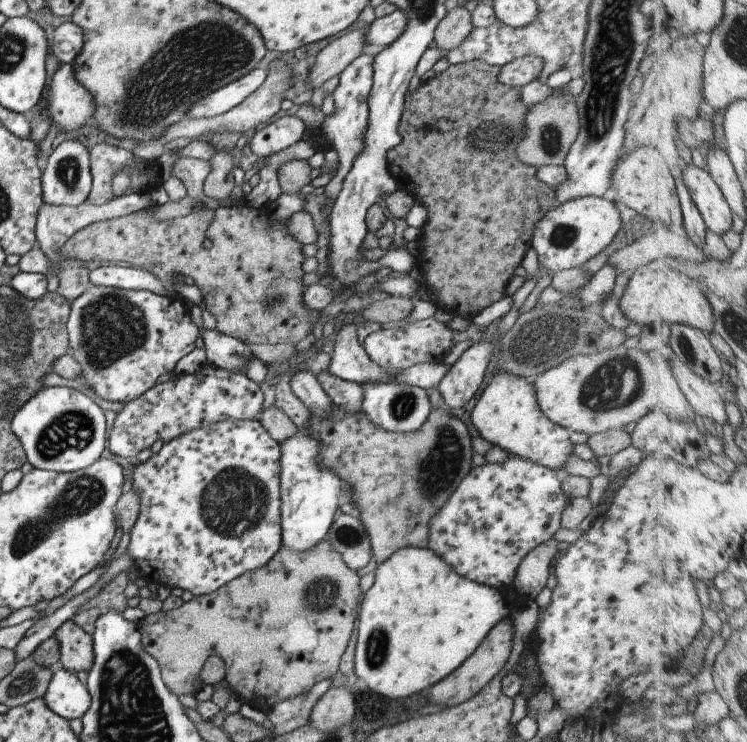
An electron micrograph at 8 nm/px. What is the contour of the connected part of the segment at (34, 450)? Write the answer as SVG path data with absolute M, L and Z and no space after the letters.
M47 386L47 388L39 388L28 402L18 408L11 418L10 430L17 436L18 442L23 448L26 462L33 469L69 473L85 469L100 458L105 448L105 434L107 434L105 426L103 411L93 399L69 388Z

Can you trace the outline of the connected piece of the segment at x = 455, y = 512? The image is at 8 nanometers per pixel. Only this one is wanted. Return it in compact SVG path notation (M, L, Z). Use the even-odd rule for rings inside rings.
M509 455L505 462L501 464L488 464L485 462L482 466L472 467L468 471L468 474L459 482L455 491L446 499L446 502L440 507L440 510L427 522L426 528L428 531L428 550L432 551L450 570L455 572L460 578L465 578L470 582L475 582L479 585L484 585L494 590L501 590L506 588L508 592L511 592L511 596L508 596L513 604L519 604L523 607L523 602L531 598L525 598L523 595L516 593L513 582L515 581L515 572L519 567L519 563L523 561L523 558L531 551L535 546L550 540L555 532L560 528L561 513L565 509L565 504L568 502L568 498L563 495L561 489L561 475L559 472L555 472L552 469L546 468L542 465L530 462L520 457Z

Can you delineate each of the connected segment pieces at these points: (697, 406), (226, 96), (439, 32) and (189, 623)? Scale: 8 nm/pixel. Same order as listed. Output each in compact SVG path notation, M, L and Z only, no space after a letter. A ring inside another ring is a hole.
M672 346L672 351L671 364L675 379L697 415L708 416L719 425L727 425L730 417L726 410L726 401L717 390L718 384L693 372L680 349Z
M255 68L238 80L215 90L199 100L186 115L186 118L199 119L215 117L238 106L249 94L252 94L265 81L264 69Z
M455 6L437 24L434 31L435 44L441 51L451 51L461 45L473 29L470 13Z
M325 537L320 542L317 542L312 549L309 549L308 552L293 552L282 544L277 553L272 558L269 558L269 561L264 566L241 574L238 578L221 586L214 592L209 592L209 594L205 595L193 595L188 602L178 602L177 609L171 611L161 610L156 614L145 614L142 619L136 622L136 628L141 638L142 647L157 662L163 685L173 695L190 694L193 696L198 692L202 687L201 682L197 682L198 671L209 656L217 656L224 665L223 680L227 682L235 696L252 707L266 711L279 702L305 695L315 684L326 679L332 679L337 673L338 663L349 643L353 622L357 618L357 604L361 598L360 582L361 579L357 576L357 572L345 566L341 556L333 550Z

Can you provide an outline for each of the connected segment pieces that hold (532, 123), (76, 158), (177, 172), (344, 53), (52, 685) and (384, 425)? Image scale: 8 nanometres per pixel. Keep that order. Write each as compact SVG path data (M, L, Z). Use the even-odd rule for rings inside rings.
M552 93L543 103L530 107L524 118L524 138L517 143L516 158L525 165L562 166L565 156L578 134L578 113L575 97Z
M67 140L61 142L45 160L45 168L40 173L40 199L49 205L75 207L84 204L91 191L92 179L89 169L89 152L81 142Z
M181 158L173 164L172 176L176 176L183 183L188 196L197 199L202 196L202 188L211 168L209 160Z
M365 28L345 32L340 38L325 46L315 58L306 86L318 88L325 80L339 75L355 58L358 58L361 49L366 45L365 32Z
M64 669L55 670L42 698L49 710L67 721L81 718L91 706L87 688Z
M398 383L359 385L363 390L362 414L375 427L391 433L411 433L420 426L431 413L426 392L416 387Z

